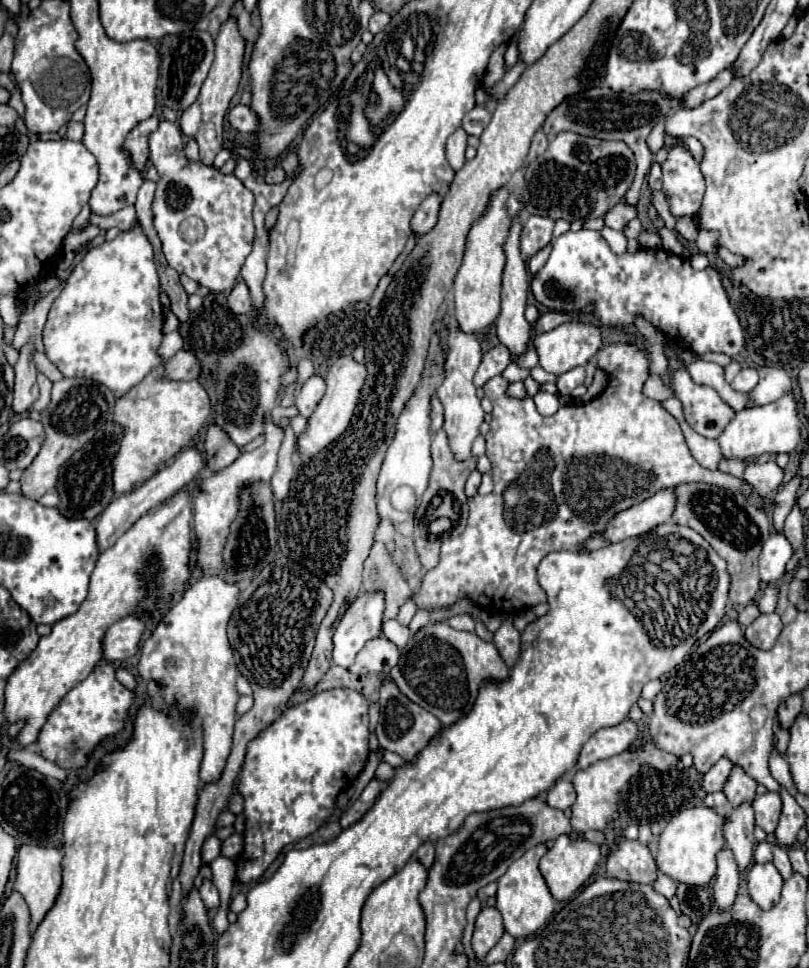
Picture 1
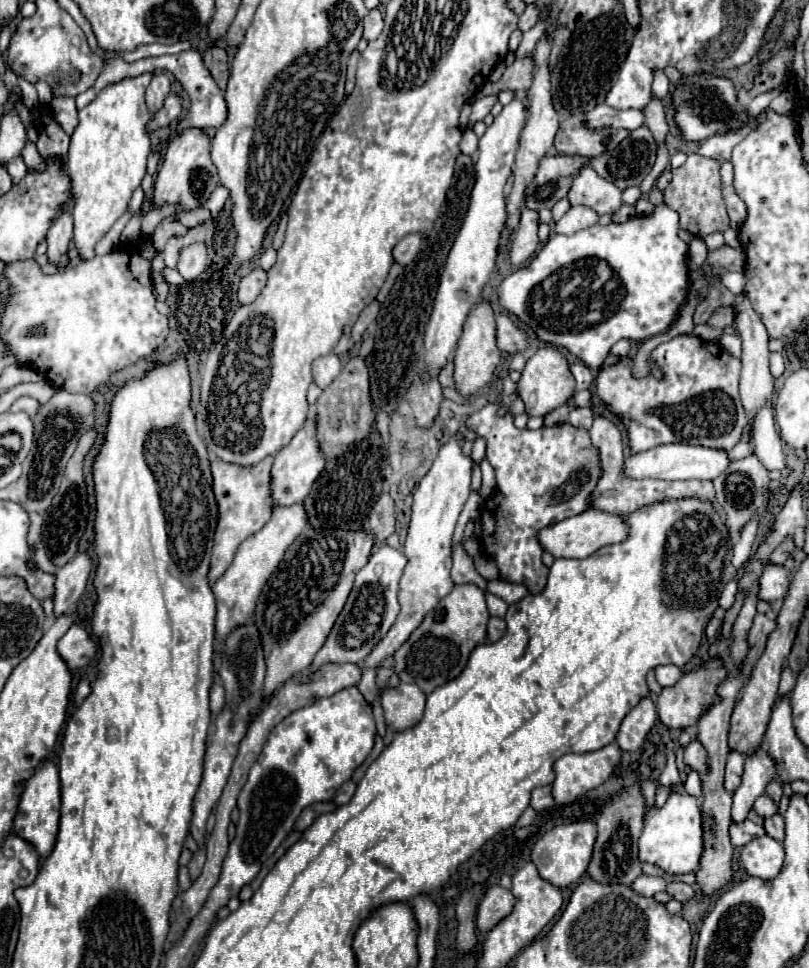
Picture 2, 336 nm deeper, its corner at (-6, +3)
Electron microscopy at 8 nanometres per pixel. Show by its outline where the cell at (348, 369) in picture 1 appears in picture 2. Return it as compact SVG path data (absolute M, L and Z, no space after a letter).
M309 417L301 431L293 437L293 441L281 449L275 455L273 467L271 467L271 499L273 499L273 509L275 507L289 507L295 503L303 503L303 499L311 493L311 487L315 479L321 475L325 469L323 453L319 449L319 443L315 439L315 419Z

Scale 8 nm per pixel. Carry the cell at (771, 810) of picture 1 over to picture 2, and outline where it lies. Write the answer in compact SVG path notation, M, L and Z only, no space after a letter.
M767 795L757 797L757 799L755 799L755 803L753 803L753 809L757 811L757 815L759 815L759 817L771 817L771 815L775 815L775 813L777 813L777 805L775 805Z

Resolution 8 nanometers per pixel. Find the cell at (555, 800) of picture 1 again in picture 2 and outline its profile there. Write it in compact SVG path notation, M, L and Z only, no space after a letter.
M545 785L545 787L537 787L533 793L531 793L531 807L535 811L545 811L549 807L553 807L553 795L551 795L551 787Z

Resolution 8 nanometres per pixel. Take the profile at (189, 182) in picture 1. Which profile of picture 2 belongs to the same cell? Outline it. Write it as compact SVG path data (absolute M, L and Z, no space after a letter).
M153 73L153 79L147 87L147 95L145 95L145 101L147 101L147 107L149 111L157 111L163 107L163 101L165 97L169 95L169 77L165 73Z

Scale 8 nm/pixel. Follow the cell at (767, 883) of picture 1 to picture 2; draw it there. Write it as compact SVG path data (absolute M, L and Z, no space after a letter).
M769 835L751 839L741 849L741 863L753 877L775 879L783 867L783 845Z

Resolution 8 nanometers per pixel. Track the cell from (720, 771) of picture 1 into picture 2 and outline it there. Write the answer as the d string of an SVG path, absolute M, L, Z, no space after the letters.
M693 739L691 743L687 743L685 747L683 747L683 759L685 759L685 765L689 765L691 769L695 769L695 771L705 771L707 769L707 753L705 753L705 749L703 749L703 745L697 741L697 739Z

